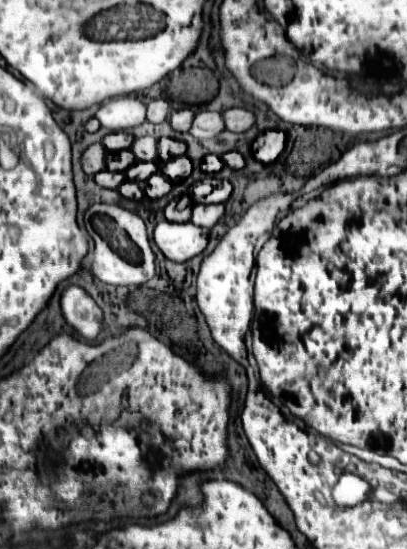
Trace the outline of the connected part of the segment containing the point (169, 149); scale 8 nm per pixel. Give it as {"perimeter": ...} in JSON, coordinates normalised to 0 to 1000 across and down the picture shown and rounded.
{"perimeter":[[[400,250],[400,253],[391,253],[391,293],[386,293],[386,297],[400,301],[400,297],[410,297],[420,286],[455,282],[455,275],[459,275],[459,264],[455,264],[450,257]]]}

